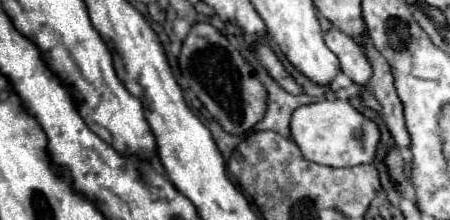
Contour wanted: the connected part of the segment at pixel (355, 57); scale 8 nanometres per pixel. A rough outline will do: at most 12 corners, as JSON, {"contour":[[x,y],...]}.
{"contour":[[337,28],[325,44],[339,58],[343,74],[365,86],[373,68],[349,36]]}

